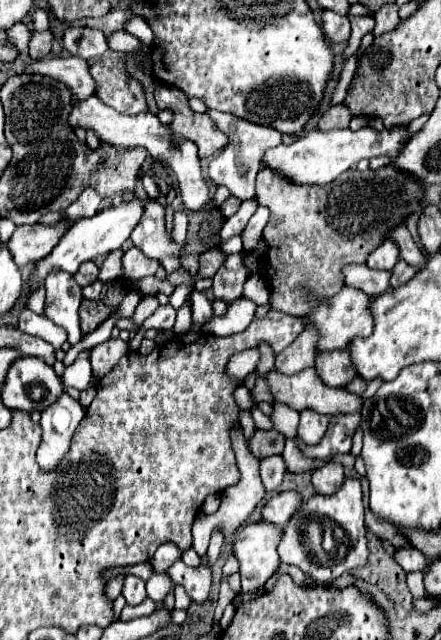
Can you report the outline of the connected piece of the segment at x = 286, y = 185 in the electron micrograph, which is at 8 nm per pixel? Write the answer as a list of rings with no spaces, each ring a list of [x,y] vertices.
[[[385,166],[377,172],[347,170],[345,174],[341,174],[341,178],[325,186],[293,186],[289,180],[267,168],[259,170],[257,200],[271,212],[269,224],[265,226],[265,240],[269,244],[269,250],[265,252],[265,258],[261,258],[261,264],[267,272],[265,282],[271,294],[273,310],[281,310],[285,314],[301,318],[311,310],[311,304],[305,302],[309,300],[309,292],[319,294],[321,298],[335,296],[345,284],[341,272],[343,266],[365,264],[367,256],[385,240],[385,234],[391,228],[405,222],[411,212],[421,210],[421,196],[423,184],[417,178],[403,174],[393,166]]]

